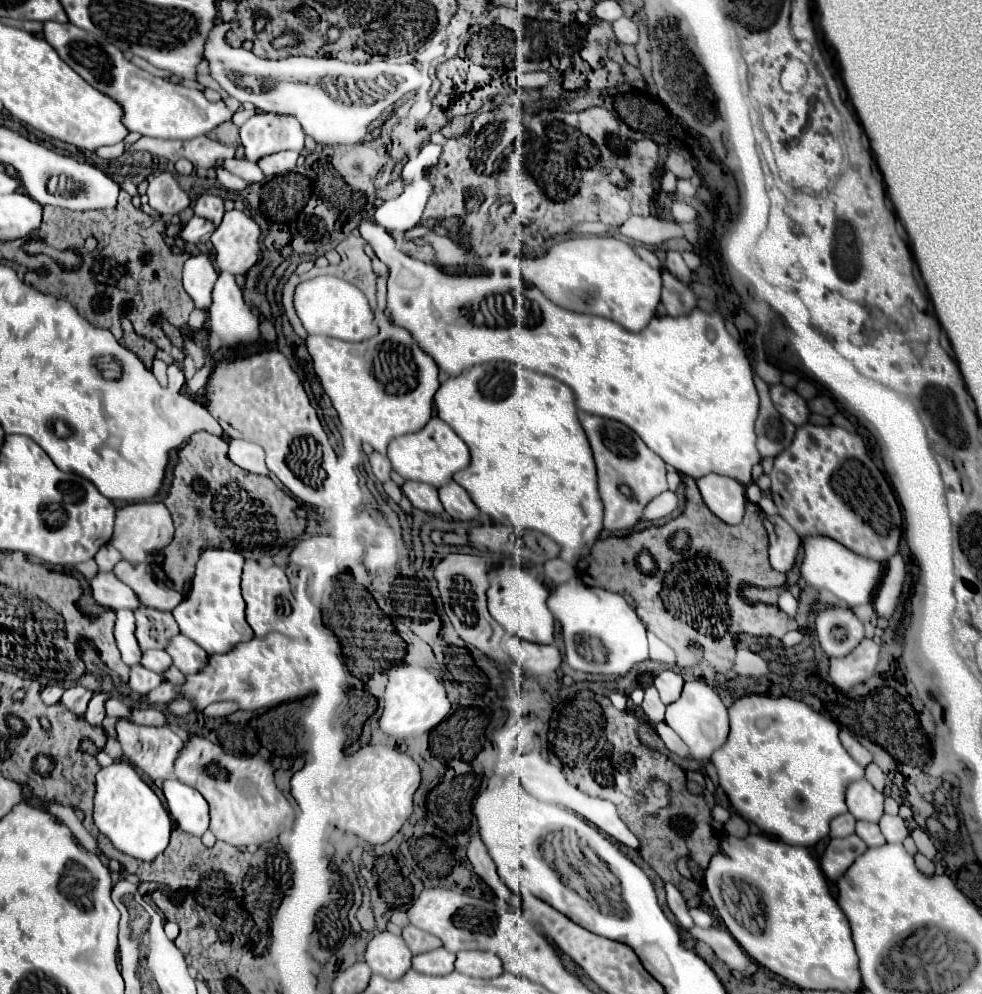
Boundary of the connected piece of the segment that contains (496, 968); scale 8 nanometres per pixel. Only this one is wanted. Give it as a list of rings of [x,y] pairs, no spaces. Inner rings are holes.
[[[463,950],[457,954],[455,970],[465,976],[473,976],[473,978],[495,978],[503,974],[503,964],[491,952]]]

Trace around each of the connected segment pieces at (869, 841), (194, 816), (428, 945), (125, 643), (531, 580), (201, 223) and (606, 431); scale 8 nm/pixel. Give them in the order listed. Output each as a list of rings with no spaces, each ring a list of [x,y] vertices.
[[[857,822],[855,834],[861,836],[861,840],[865,840],[865,844],[869,848],[875,848],[875,846],[883,846],[885,844],[885,838],[883,838],[879,826],[873,824],[873,822]]]
[[[165,780],[163,794],[167,810],[177,826],[193,836],[203,836],[209,828],[209,806],[205,798],[179,780]]]
[[[405,926],[403,928],[403,940],[413,954],[423,954],[423,952],[441,948],[441,940],[437,940],[433,934],[427,934],[427,932],[423,932],[415,926]]]
[[[117,610],[114,635],[117,638],[117,646],[121,650],[123,662],[127,666],[139,664],[141,658],[141,650],[139,644],[135,640],[135,618],[131,610]]]
[[[501,566],[489,572],[489,584],[491,584],[487,590],[489,612],[509,634],[519,636],[527,642],[553,644],[555,620],[547,608],[549,590],[537,578],[537,574],[529,570],[521,570],[519,566]]]
[[[193,216],[193,218],[181,228],[179,236],[181,236],[187,244],[195,244],[195,242],[199,242],[201,238],[209,236],[211,232],[215,232],[215,224],[213,224],[213,222],[205,220],[205,218]]]
[[[577,412],[577,418],[589,438],[597,464],[597,490],[603,502],[605,530],[625,530],[641,520],[647,502],[667,490],[667,470],[661,456],[645,446],[645,442],[625,424]]]

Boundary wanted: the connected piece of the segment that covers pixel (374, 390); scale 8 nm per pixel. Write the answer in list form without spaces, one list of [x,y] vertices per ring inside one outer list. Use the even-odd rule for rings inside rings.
[[[375,312],[375,324],[379,328],[377,336],[363,342],[343,342],[307,334],[305,346],[311,356],[315,376],[323,392],[331,398],[341,426],[371,444],[377,452],[385,454],[391,438],[419,432],[429,422],[433,412],[433,394],[439,388],[439,370],[435,362],[415,346],[409,332],[403,332],[405,338],[401,338],[399,344],[383,344],[385,330],[395,326],[391,326],[381,312]]]

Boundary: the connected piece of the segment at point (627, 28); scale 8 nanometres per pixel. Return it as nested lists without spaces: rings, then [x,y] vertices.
[[[625,16],[613,22],[613,32],[615,32],[617,42],[621,42],[621,44],[635,44],[635,42],[639,40],[637,24],[631,22],[631,20],[625,18]]]

